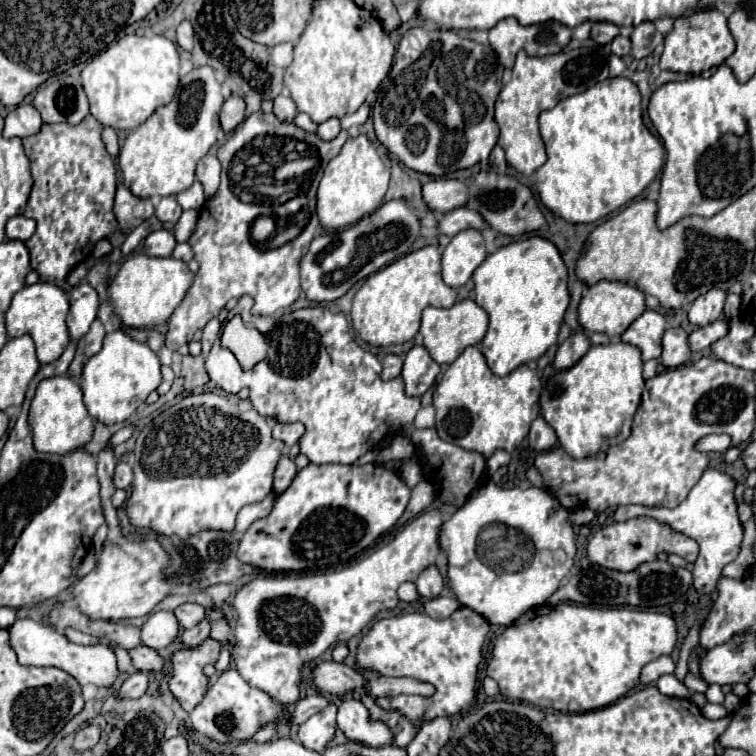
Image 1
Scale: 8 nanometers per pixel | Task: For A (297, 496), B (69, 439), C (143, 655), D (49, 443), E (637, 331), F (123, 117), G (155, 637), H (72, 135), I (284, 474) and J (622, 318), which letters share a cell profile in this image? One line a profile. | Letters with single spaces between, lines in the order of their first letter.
A
B D
C
E
F
G
H
I
J

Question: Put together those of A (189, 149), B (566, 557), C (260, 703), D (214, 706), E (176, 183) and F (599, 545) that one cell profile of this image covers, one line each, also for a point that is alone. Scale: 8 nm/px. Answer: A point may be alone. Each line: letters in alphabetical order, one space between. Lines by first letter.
A E
B
C D
F

